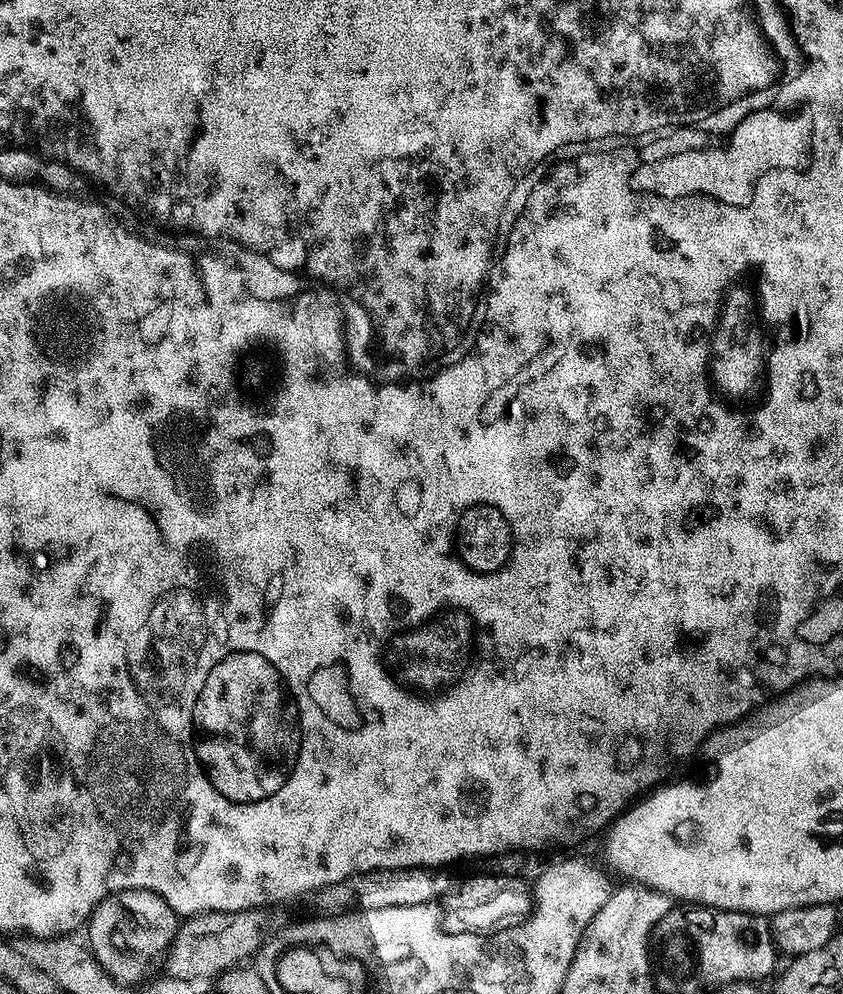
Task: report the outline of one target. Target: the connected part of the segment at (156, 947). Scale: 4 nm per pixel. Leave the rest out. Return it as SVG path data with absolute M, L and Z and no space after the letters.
M142 888L122 890L107 896L92 911L87 921L88 940L100 967L115 978L132 976L136 968L120 952L141 952L144 956L159 953L176 936L178 917L176 911L158 894Z

